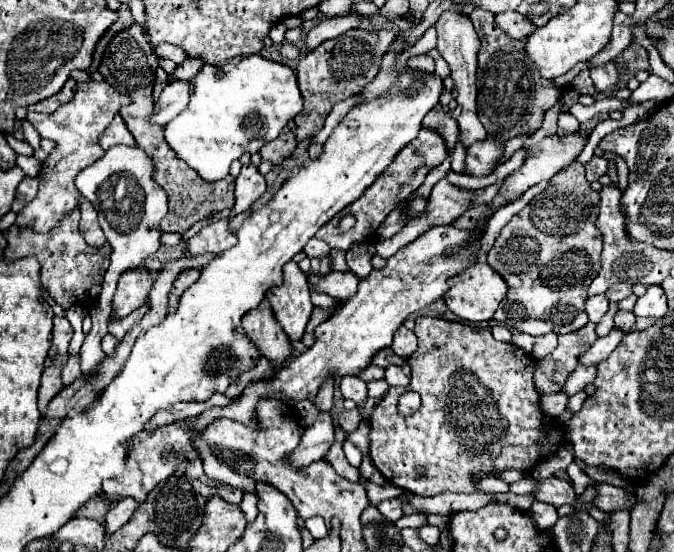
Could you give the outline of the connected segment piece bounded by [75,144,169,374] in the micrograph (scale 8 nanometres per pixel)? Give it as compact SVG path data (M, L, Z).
M119 144L109 148L103 158L99 158L89 168L79 172L75 184L79 192L95 206L101 230L105 232L105 238L111 244L111 264L105 272L101 296L91 310L93 328L85 336L85 342L81 346L81 372L89 374L95 372L99 360L103 360L105 356L101 350L101 338L107 334L111 300L117 288L117 280L123 272L143 266L145 260L157 252L163 234L159 224L169 212L169 208L167 208L167 194L155 180L155 164L151 156L147 156L147 152L143 152L139 146Z

